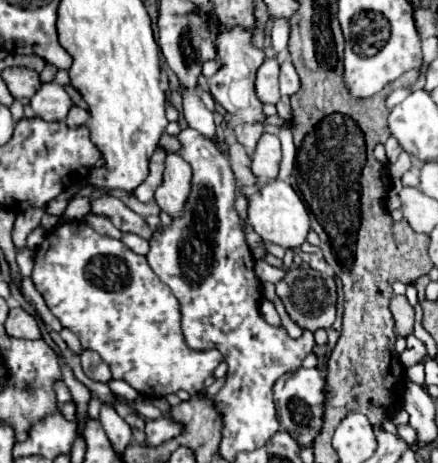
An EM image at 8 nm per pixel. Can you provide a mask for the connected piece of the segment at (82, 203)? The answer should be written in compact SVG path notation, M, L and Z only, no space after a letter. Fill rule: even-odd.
M75 197L69 201L65 213L63 213L63 221L83 221L89 215L89 197Z

